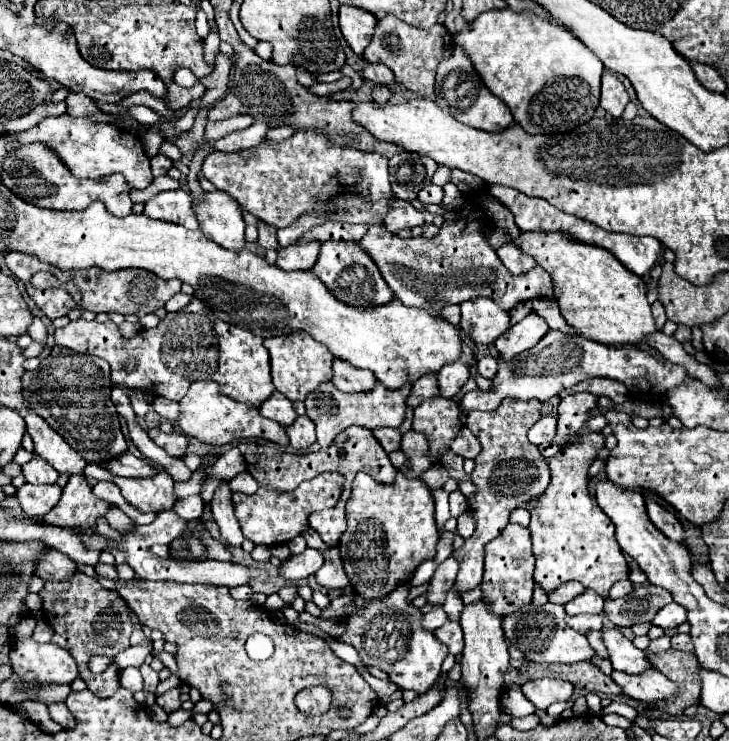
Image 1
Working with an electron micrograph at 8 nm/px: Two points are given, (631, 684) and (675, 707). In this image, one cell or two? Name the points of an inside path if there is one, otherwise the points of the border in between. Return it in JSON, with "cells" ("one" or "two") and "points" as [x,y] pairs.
{"cells":"two","points":[[651,703],[668,702],[669,699],[675,698],[679,694],[679,686],[672,679],[663,675],[660,671],[654,670]]}

